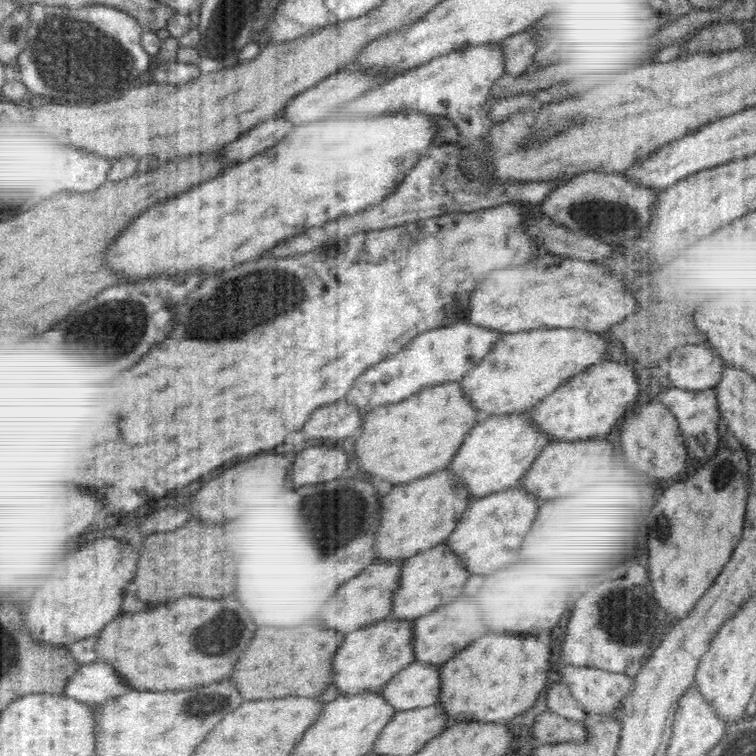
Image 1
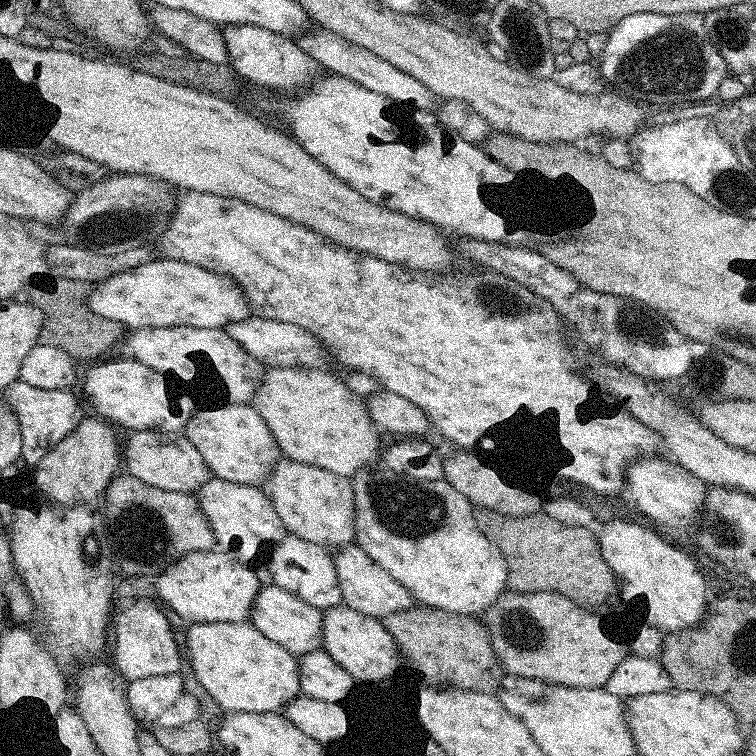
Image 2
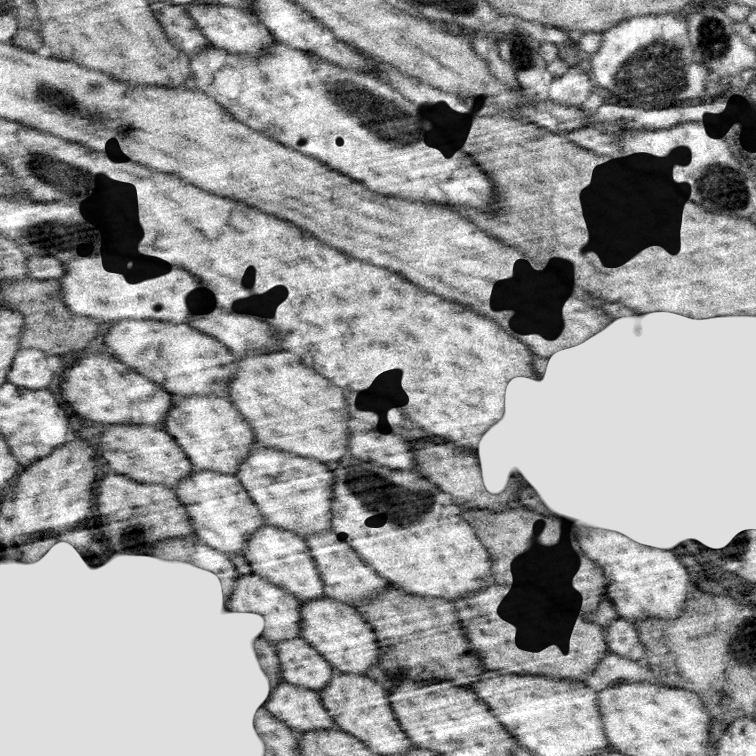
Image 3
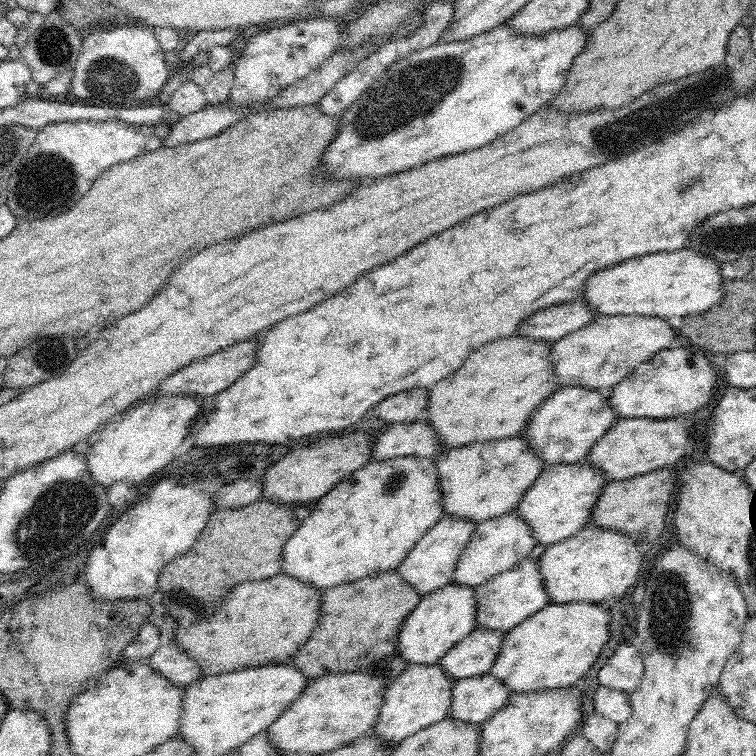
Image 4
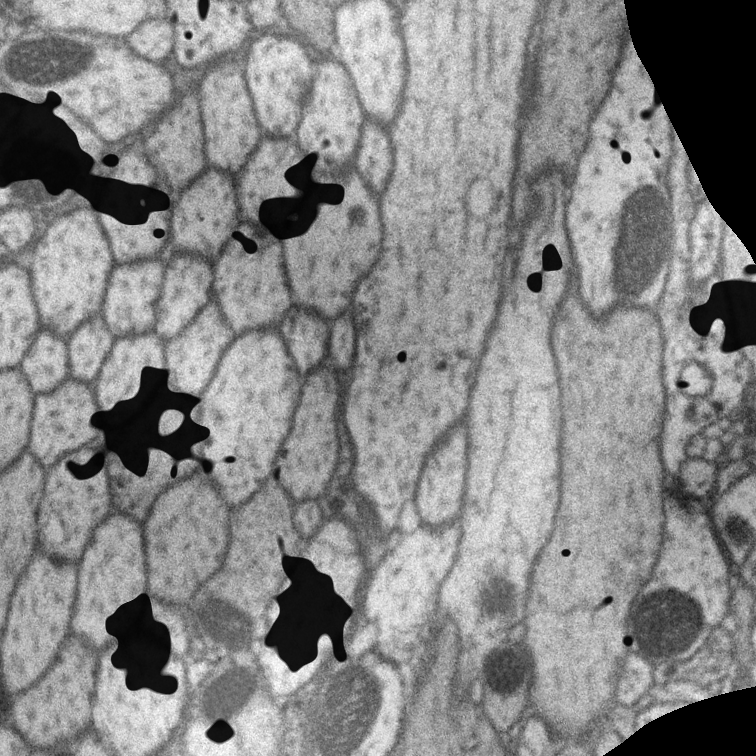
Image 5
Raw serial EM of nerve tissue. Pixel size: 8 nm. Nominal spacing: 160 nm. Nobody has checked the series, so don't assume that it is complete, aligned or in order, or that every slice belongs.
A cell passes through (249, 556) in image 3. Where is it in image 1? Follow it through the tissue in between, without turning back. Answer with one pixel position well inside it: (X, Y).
(434, 577)

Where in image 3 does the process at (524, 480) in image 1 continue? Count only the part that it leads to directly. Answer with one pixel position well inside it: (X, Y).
(147, 454)

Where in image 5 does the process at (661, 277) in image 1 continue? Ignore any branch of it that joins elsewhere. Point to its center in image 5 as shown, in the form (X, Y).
(309, 7)

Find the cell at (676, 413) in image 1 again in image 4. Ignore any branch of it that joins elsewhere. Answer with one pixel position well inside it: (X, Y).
(744, 423)

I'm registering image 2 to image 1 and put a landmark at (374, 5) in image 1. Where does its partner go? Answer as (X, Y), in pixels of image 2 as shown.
(381, 5)

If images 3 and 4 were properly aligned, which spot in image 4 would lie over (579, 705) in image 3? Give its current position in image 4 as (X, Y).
(176, 705)

